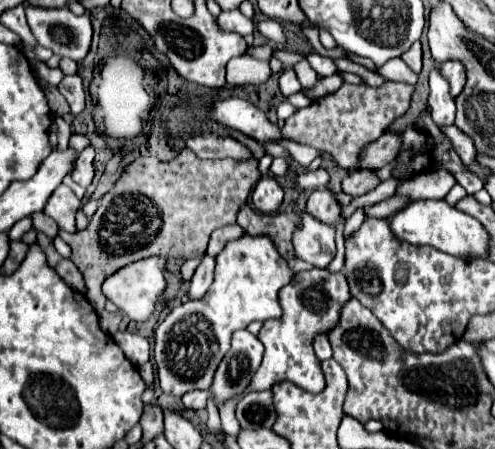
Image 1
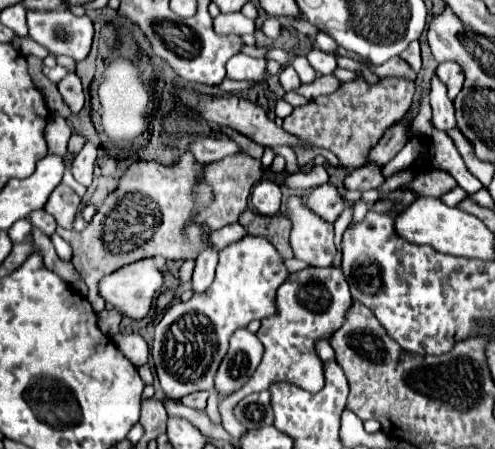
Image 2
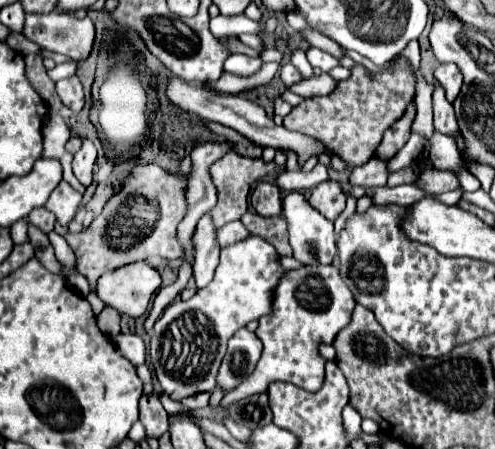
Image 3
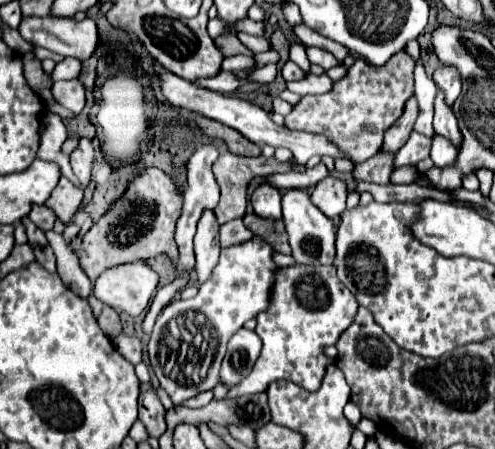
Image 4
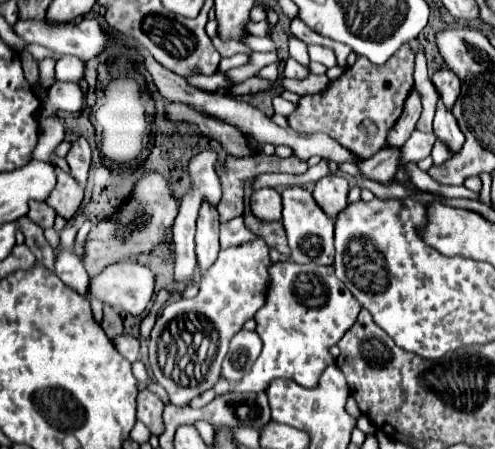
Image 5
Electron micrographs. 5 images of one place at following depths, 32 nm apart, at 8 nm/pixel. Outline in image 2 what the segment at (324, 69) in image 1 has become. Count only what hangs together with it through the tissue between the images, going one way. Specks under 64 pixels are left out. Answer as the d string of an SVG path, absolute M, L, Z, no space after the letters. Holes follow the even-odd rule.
M312 48L308 52L308 62L312 64L314 70L318 70L320 74L330 74L336 68L336 58L332 54L326 54L318 48Z

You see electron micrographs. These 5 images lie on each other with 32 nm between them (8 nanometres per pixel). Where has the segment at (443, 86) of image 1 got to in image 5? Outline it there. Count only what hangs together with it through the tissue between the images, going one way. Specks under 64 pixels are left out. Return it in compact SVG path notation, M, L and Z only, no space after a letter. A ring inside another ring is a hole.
M438 100L436 116L434 116L434 134L438 136L438 140L444 142L444 146L448 146L452 154L458 154L466 140L462 130L456 124L456 118L440 104L440 100Z

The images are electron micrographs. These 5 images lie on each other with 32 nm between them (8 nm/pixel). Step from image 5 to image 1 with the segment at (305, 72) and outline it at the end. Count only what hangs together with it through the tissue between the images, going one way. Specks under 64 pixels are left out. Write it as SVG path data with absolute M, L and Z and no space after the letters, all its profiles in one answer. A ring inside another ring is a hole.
M288 68L288 70L284 70L282 74L280 74L280 90L284 92L284 96L288 96L288 94L294 94L294 92L300 92L300 82L298 82L298 78L296 78L296 72L292 70L292 68Z

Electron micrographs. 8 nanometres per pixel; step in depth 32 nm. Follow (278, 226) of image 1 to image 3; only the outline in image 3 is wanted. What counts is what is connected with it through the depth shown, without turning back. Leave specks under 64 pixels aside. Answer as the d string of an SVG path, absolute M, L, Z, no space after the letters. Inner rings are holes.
M246 212L242 216L242 224L250 230L250 234L262 236L266 242L270 242L278 254L282 256L292 254L292 248L288 244L288 230L282 216L264 218L264 216L256 216L256 212Z

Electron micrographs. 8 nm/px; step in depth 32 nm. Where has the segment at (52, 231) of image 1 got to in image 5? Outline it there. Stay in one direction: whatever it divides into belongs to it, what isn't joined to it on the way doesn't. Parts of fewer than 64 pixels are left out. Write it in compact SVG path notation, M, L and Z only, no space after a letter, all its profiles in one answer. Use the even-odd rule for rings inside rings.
M30 200L28 202L30 210L28 210L28 218L32 222L36 222L38 226L42 228L48 228L54 224L54 218L56 218L56 210L52 206L48 206L46 202L36 202L36 200Z

